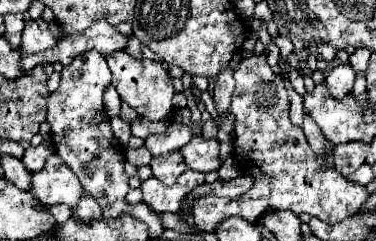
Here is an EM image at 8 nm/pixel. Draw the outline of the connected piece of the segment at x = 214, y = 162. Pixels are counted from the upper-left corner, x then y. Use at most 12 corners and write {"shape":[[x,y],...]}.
{"shape":[[195,136],[181,148],[197,172],[221,168],[219,140]]}

